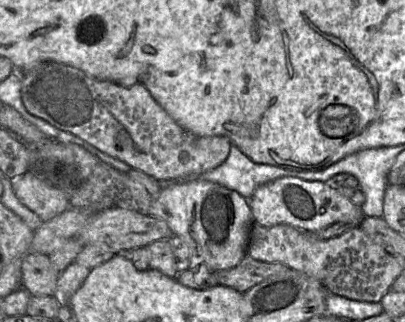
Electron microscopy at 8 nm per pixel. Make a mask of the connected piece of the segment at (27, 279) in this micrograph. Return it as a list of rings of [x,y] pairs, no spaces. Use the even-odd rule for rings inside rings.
[[[32,253],[27,254],[22,262],[22,287],[31,296],[53,296],[57,281],[61,273],[51,265],[47,255]]]

